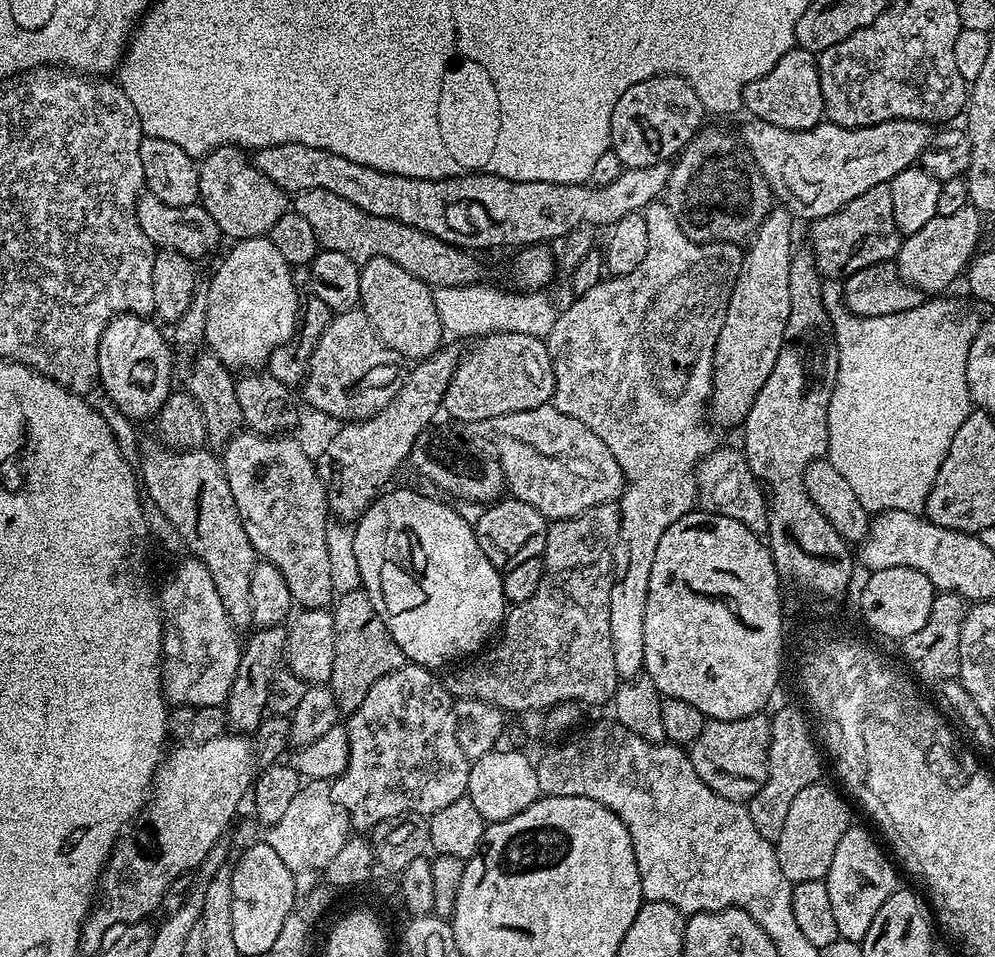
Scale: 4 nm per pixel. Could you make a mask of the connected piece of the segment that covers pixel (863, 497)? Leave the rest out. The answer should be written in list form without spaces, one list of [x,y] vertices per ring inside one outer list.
[[[828,278],[822,298],[832,319],[838,342],[838,378],[828,411],[828,454],[834,470],[850,482],[850,490],[869,514],[882,512],[923,513],[934,478],[950,450],[958,426],[974,405],[966,382],[966,362],[978,320],[963,316],[948,298],[930,298],[914,310],[866,318],[854,314],[844,304],[839,279]]]

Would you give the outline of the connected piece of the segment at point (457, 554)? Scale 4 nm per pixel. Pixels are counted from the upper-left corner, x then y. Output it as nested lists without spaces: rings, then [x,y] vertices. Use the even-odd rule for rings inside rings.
[[[396,488],[385,490],[372,501],[359,520],[355,521],[352,541],[354,542],[354,558],[358,558],[358,574],[360,582],[365,592],[367,592],[370,602],[374,602],[374,610],[386,622],[386,630],[390,630],[390,638],[398,642],[398,650],[402,650],[405,661],[413,664],[420,664],[423,668],[440,670],[447,660],[452,660],[455,656],[468,658],[481,651],[497,635],[498,629],[504,622],[506,609],[509,607],[508,600],[504,597],[504,577],[501,569],[495,568],[482,554],[482,546],[478,546],[476,541],[476,529],[455,507],[443,504],[440,500],[435,500],[432,496],[423,496],[420,492],[415,492],[412,488]]]

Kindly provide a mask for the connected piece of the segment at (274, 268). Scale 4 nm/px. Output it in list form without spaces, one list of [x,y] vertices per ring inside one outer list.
[[[267,236],[237,240],[216,268],[206,295],[206,334],[204,344],[228,368],[248,370],[267,361],[277,345],[291,338],[298,327],[302,304],[296,300],[293,269],[278,254]]]

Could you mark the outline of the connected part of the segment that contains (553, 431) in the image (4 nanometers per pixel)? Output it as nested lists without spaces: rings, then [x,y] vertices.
[[[551,403],[534,410],[480,420],[474,426],[474,432],[500,451],[498,459],[504,470],[507,491],[515,499],[534,506],[534,510],[542,513],[549,522],[574,518],[594,506],[615,501],[624,490],[625,478],[614,454],[610,454],[610,446],[606,446],[590,426],[578,422],[578,418],[570,414],[562,414]]]

